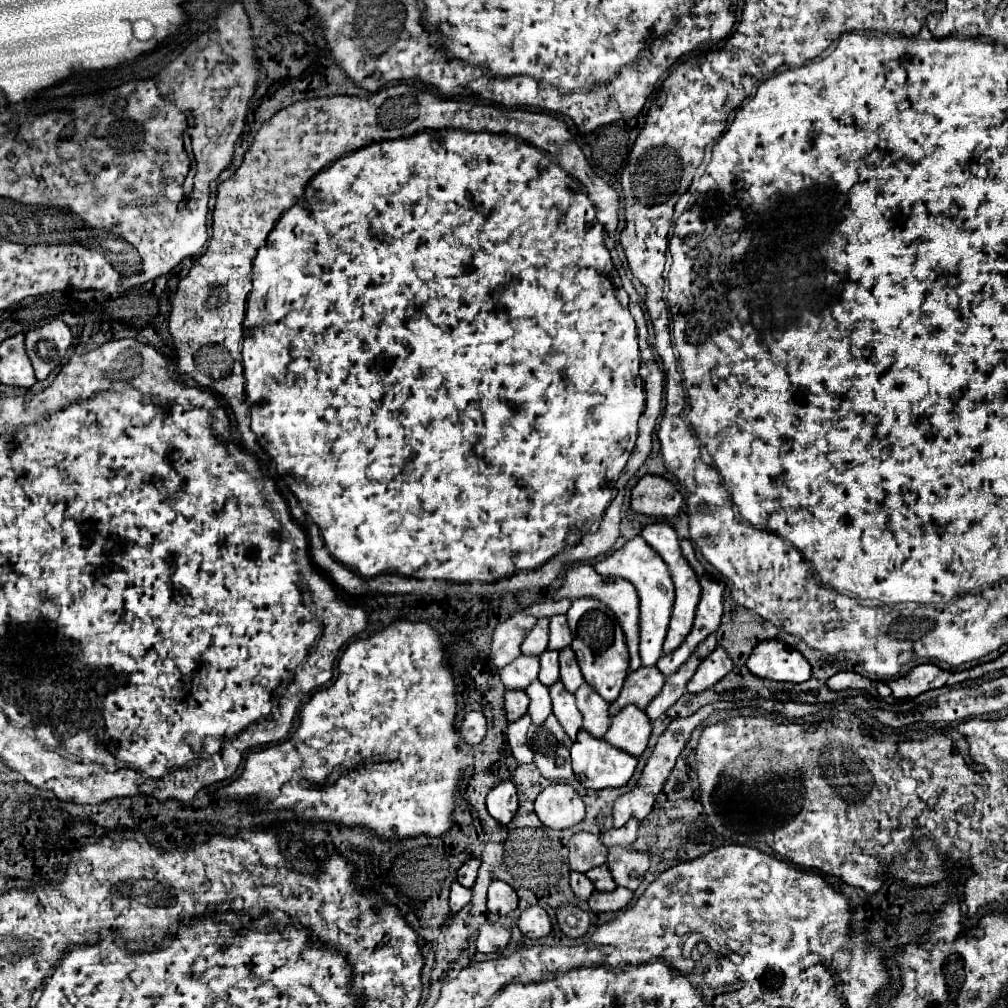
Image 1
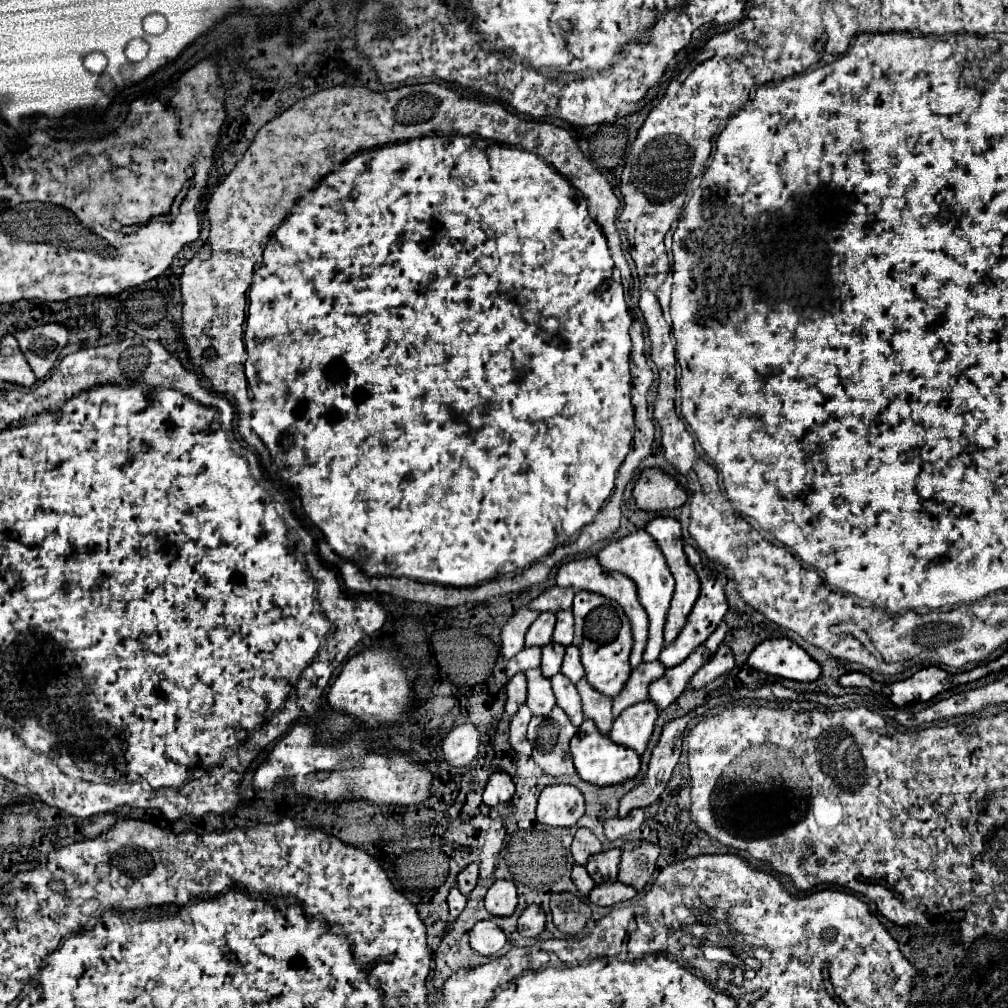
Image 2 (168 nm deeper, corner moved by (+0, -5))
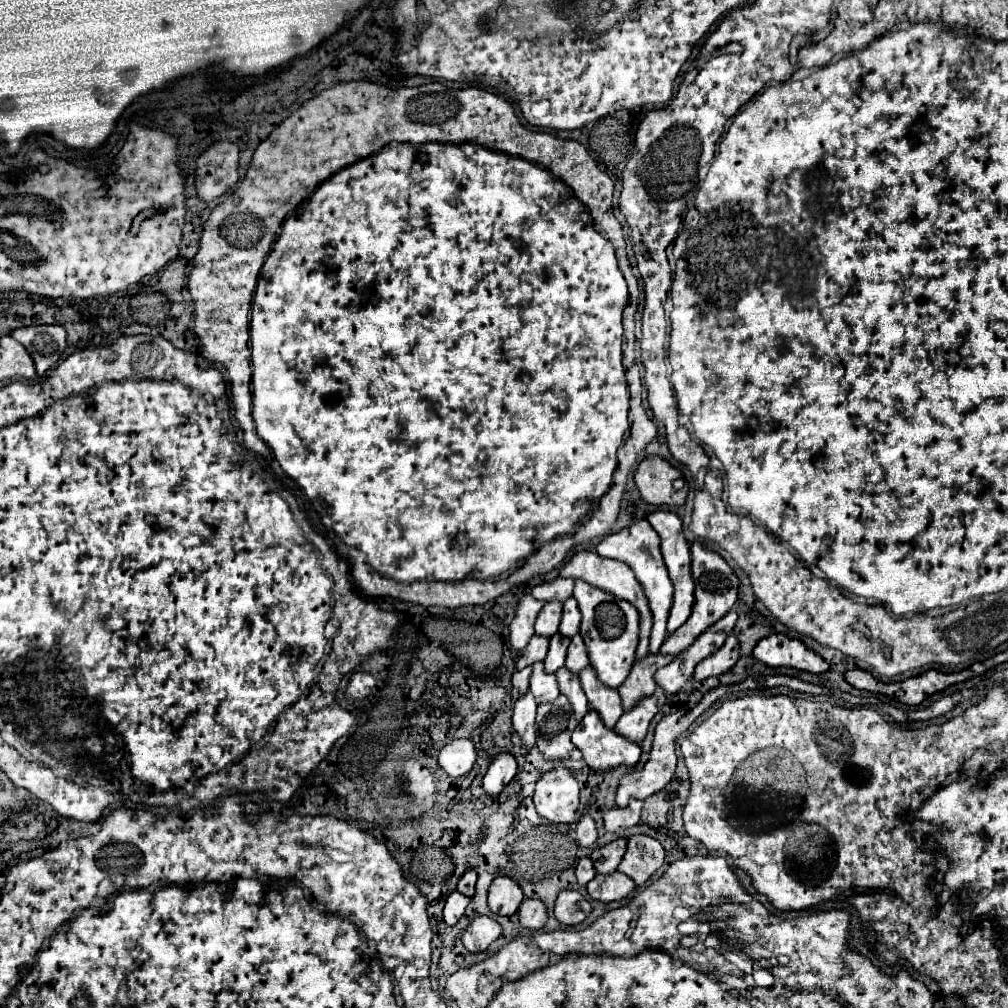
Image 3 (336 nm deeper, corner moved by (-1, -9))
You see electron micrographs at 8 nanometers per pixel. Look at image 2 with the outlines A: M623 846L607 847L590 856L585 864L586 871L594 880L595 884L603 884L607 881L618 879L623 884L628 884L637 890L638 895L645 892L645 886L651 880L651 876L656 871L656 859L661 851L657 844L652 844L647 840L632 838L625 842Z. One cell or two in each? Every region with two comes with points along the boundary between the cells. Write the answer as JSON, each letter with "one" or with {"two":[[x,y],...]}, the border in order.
{"A":{"two":[[620,846],[621,853],[617,878]]}}

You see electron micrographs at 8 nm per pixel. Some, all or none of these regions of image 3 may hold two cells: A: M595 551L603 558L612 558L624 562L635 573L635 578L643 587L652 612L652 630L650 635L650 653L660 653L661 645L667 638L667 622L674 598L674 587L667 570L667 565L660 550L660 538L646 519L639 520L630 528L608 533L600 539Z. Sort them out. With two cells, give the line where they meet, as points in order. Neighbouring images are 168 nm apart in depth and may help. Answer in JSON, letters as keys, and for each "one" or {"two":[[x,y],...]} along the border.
{"A":"one"}

